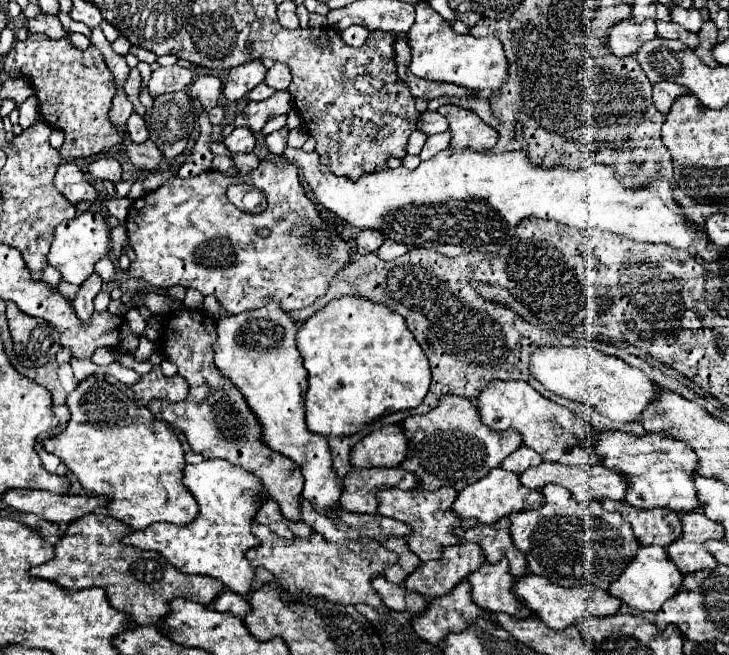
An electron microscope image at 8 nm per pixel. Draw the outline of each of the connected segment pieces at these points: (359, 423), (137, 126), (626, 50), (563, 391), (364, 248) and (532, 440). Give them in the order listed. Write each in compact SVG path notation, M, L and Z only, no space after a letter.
M361 295L331 301L297 331L297 347L309 373L307 427L323 437L351 435L373 419L417 407L429 391L431 369L405 319Z
M131 113L129 121L127 121L127 131L129 131L129 139L135 141L135 143L143 143L143 141L147 141L147 137L149 137L143 117L137 115L137 113Z
M625 19L621 23L615 23L613 27L609 27L609 39L607 39L607 47L619 55L631 55L635 53L645 41L655 39L657 37L657 29L655 29L655 21L645 19L645 23L633 23L631 19Z
M537 347L531 355L529 373L549 391L581 401L613 421L639 421L641 411L657 397L655 383L623 359L603 355L591 347Z
M361 231L355 237L355 251L359 255L369 255L373 251L377 251L381 247L381 243L385 241L385 235L381 235L381 231Z
M489 381L477 395L475 407L481 415L481 421L493 431L513 429L523 437L523 443L535 449L547 461L559 461L565 465L591 467L601 463L601 457L593 449L583 449L577 439L587 439L591 443L593 427L579 419L569 409L557 405L555 401L543 397L525 381Z

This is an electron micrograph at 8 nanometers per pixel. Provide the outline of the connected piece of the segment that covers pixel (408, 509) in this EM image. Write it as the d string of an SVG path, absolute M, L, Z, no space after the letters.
M391 487L391 489L379 489L375 497L379 499L379 507L377 507L379 515L399 519L411 527L411 533L405 535L405 541L409 545L409 551L413 551L421 561L439 559L441 547L459 543L459 539L453 533L453 529L461 525L461 517L457 517L451 511L451 505L457 497L457 491L453 487L441 487L437 491L419 491L419 489L401 491Z

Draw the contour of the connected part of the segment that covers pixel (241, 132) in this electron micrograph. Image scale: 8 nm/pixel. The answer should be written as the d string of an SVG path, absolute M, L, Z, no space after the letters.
M237 127L233 129L231 135L225 137L225 147L235 155L235 153L251 153L255 147L255 137L247 127Z

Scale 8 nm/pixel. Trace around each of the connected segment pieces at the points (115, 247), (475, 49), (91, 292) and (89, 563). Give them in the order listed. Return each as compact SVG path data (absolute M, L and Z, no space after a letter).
M124 225L115 227L110 232L111 237L111 251L119 258L121 249L125 242L127 242L127 232Z
M417 1L415 13L415 23L407 31L413 53L409 69L413 75L429 81L455 83L475 91L497 91L505 79L509 79L509 61L505 59L503 45L497 37L473 37L455 33L451 25L429 7L427 1Z
M93 273L93 275L81 285L77 297L71 301L71 305L73 305L73 309L75 309L75 313L79 315L79 319L81 319L83 325L91 319L91 315L93 315L93 311L95 311L95 309L93 309L93 299L95 299L95 295L101 291L101 285L103 285L103 281L97 277L97 273Z
M87 513L81 519L67 525L65 533L53 545L55 555L51 561L31 567L29 575L53 581L65 589L77 591L83 587L103 587L107 591L107 601L117 611L129 615L137 625L155 625L169 611L169 601L183 597L201 605L211 605L211 601L221 593L223 583L205 575L185 575L177 571L169 561L165 561L157 551L143 551L139 547L123 545L121 539L131 529L109 517L107 513Z

